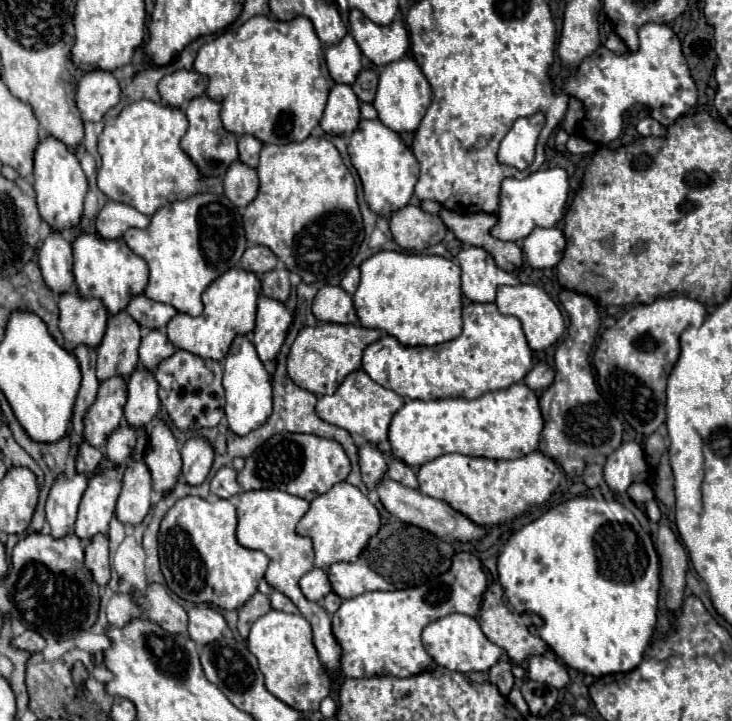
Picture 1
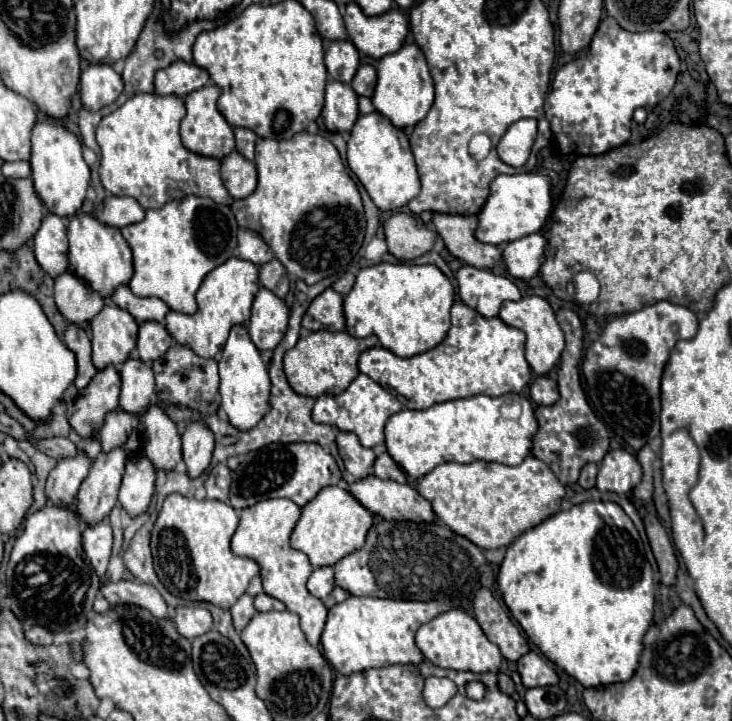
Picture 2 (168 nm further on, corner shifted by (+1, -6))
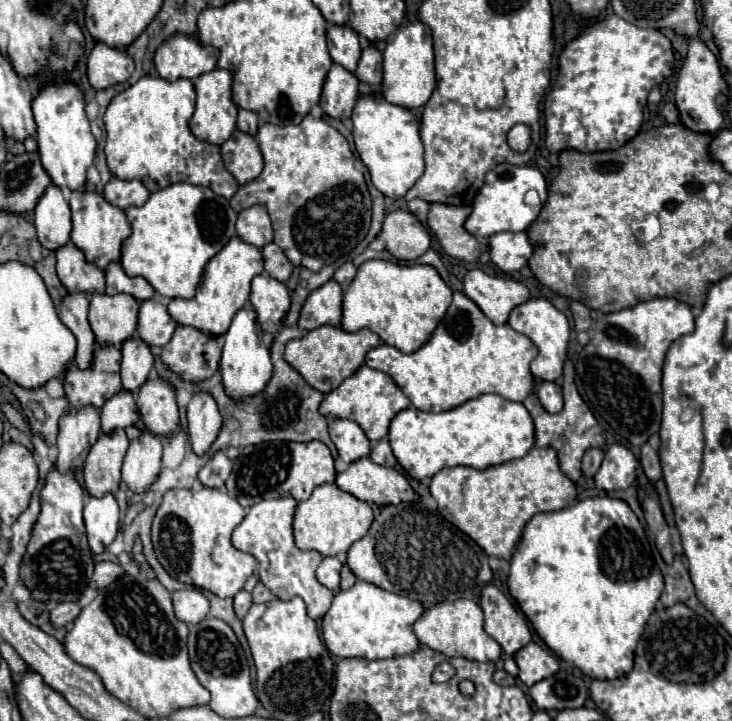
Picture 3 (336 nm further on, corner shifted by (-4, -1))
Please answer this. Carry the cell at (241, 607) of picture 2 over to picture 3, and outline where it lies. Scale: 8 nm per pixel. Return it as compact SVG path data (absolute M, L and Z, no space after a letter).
M241 589L241 591L233 597L233 601L235 601L235 615L237 615L239 619L243 619L243 617L245 617L245 613L249 611L249 607L253 605L251 593L247 593L245 589Z

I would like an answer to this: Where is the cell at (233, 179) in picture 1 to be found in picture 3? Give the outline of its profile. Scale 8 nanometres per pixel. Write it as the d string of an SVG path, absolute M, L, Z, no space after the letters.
M239 129L231 135L229 141L221 145L221 155L225 159L225 167L239 185L247 185L249 181L257 179L263 171L263 157L255 139Z

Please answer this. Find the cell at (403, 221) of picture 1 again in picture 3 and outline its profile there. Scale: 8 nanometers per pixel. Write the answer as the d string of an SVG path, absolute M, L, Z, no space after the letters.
M391 211L385 215L379 237L385 241L387 251L399 261L413 261L421 257L431 245L431 233L409 211Z

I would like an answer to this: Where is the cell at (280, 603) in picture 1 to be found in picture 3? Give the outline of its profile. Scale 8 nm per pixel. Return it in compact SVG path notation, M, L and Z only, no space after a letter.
M257 583L257 587L253 589L253 603L267 603L273 599L275 599L275 595L263 583Z

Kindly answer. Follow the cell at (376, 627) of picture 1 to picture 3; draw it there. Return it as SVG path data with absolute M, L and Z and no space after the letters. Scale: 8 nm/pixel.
M357 581L351 589L339 591L333 597L333 605L321 621L321 633L327 649L335 657L389 659L397 655L409 655L419 649L419 641L415 641L413 633L413 623L423 613L423 605L415 599L383 591L365 581Z

